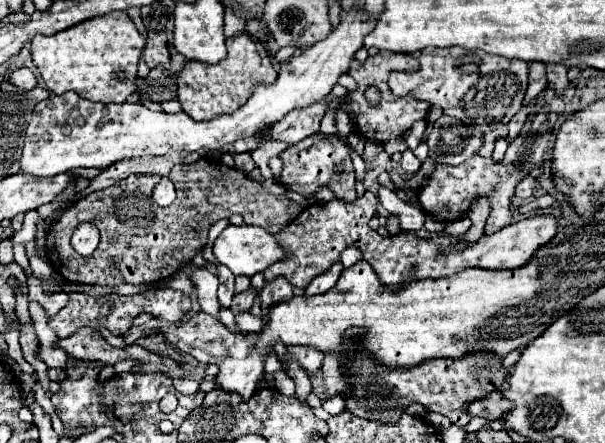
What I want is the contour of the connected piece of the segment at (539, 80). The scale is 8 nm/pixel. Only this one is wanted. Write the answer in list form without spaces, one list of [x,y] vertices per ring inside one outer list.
[[[530,63],[530,83],[528,83],[528,89],[526,89],[526,99],[524,99],[524,105],[528,105],[540,91],[546,89],[548,81],[546,81],[546,65],[544,63]]]

